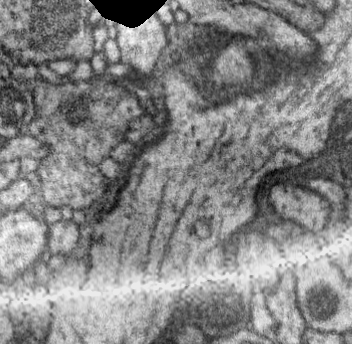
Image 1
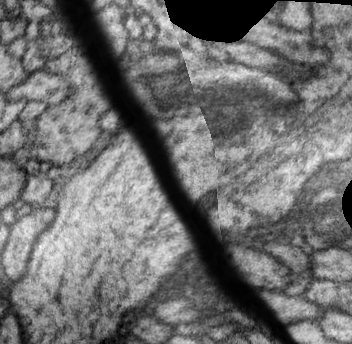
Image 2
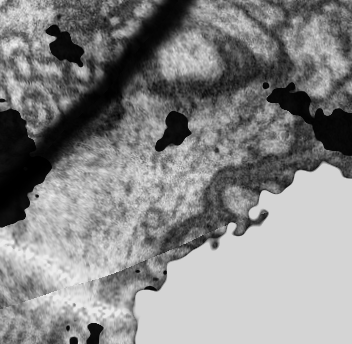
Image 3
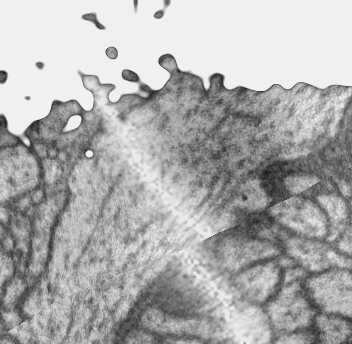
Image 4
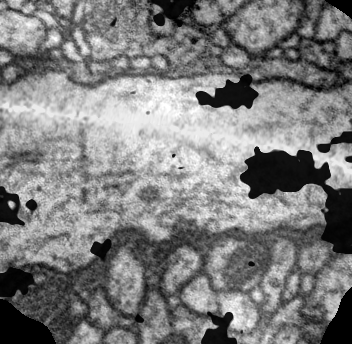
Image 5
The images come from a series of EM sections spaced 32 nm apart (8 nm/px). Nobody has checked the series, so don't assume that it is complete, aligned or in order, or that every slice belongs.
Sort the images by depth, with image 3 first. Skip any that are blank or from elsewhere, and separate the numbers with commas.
3, 1, 2, 4, 5

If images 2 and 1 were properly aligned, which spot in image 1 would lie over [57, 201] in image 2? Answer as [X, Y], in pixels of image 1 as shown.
[87, 246]

